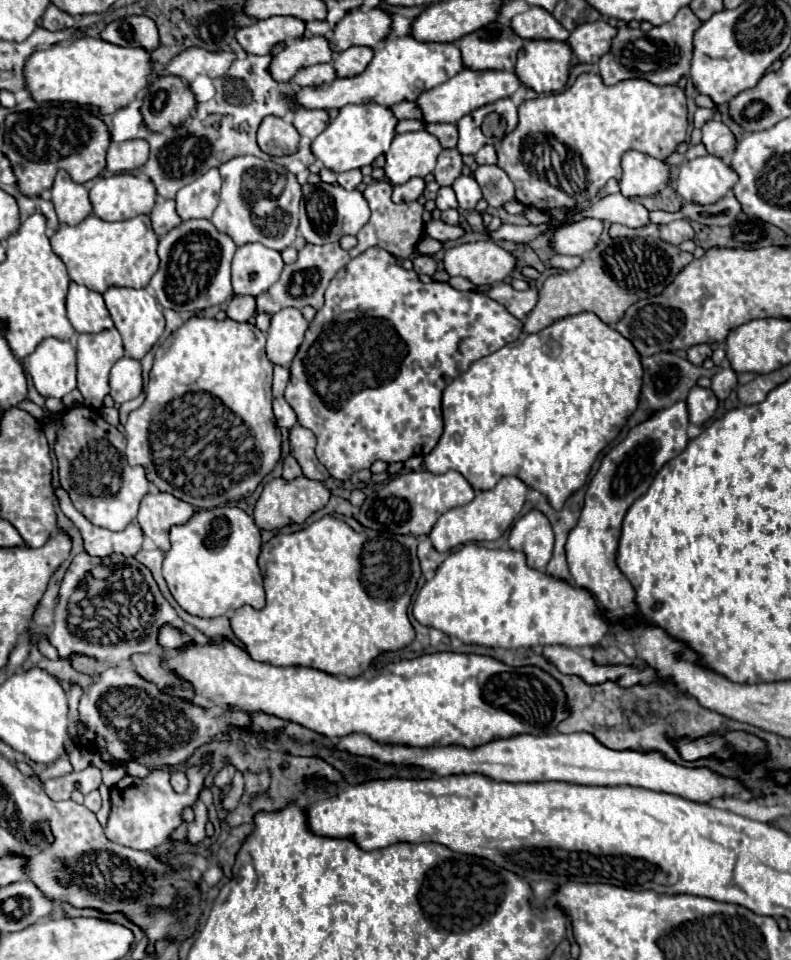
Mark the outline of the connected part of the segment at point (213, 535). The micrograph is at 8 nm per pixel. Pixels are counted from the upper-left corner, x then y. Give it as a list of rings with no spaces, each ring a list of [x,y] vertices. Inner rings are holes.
[[[240,508],[196,512],[186,524],[172,526],[172,548],[164,556],[162,574],[174,600],[200,618],[232,616],[242,606],[260,610],[266,604],[258,556],[262,538],[256,522]]]

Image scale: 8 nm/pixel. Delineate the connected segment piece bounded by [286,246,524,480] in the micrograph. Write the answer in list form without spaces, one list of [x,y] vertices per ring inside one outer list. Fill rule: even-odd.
[[[374,246],[374,248],[368,248],[366,252],[362,252],[360,256],[356,256],[342,270],[338,270],[338,274],[328,284],[326,302],[316,312],[314,320],[310,322],[308,338],[302,342],[296,358],[292,360],[290,382],[288,382],[288,388],[286,388],[286,400],[288,400],[288,404],[294,408],[294,412],[298,416],[298,424],[308,428],[308,430],[312,430],[314,436],[318,438],[316,456],[318,456],[320,464],[330,472],[332,478],[348,480],[354,472],[358,472],[362,468],[370,468],[376,460],[382,460],[386,464],[394,464],[394,462],[404,462],[404,460],[412,458],[412,456],[430,454],[432,448],[438,444],[438,440],[442,436],[442,412],[440,412],[442,390],[458,374],[468,370],[468,366],[474,360],[496,352],[498,348],[502,348],[508,342],[518,340],[520,334],[522,334],[522,328],[524,328],[524,324],[518,318],[514,318],[502,304],[498,304],[492,298],[488,298],[488,294],[482,294],[482,292],[476,292],[476,290],[460,292],[460,290],[452,288],[448,282],[422,284],[414,270],[406,270],[406,268],[398,266],[394,256],[390,256],[386,250]]]

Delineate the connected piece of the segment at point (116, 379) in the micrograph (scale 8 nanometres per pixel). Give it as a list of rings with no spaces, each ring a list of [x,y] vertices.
[[[124,356],[120,358],[110,372],[110,396],[114,398],[116,404],[134,400],[136,396],[142,394],[144,382],[142,382],[142,368],[140,362]]]

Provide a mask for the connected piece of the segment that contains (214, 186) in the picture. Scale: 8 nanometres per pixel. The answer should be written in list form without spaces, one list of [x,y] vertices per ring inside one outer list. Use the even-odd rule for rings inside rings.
[[[212,168],[192,184],[178,190],[176,194],[178,216],[182,220],[192,218],[210,220],[218,204],[218,192],[220,192],[220,172],[218,168]]]

